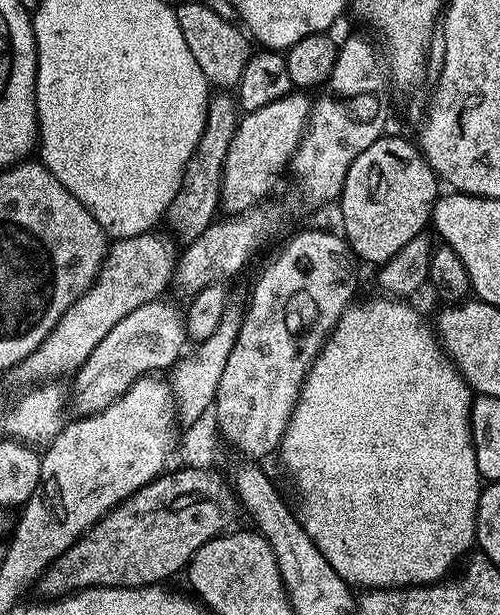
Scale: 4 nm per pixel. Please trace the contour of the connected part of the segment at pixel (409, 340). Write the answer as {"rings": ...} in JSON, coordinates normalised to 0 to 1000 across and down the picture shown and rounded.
{"rings":[[[756,481],[756,489],[730,489],[724,496],[700,494],[666,541],[650,554],[642,576],[610,611],[610,629],[594,650],[590,668],[578,683],[570,711],[562,717],[558,745],[574,774],[586,780],[586,795],[594,800],[590,828],[614,870],[638,889],[646,909],[670,922],[670,928],[700,953],[736,961],[740,958],[806,958],[830,951],[864,951],[880,946],[890,932],[930,898],[948,891],[954,878],[954,820],[962,810],[966,779],[950,753],[946,702],[938,693],[938,670],[950,644],[922,607],[906,595],[880,554],[870,546],[870,535],[842,517],[834,502],[818,498],[810,486],[780,486]]]}

